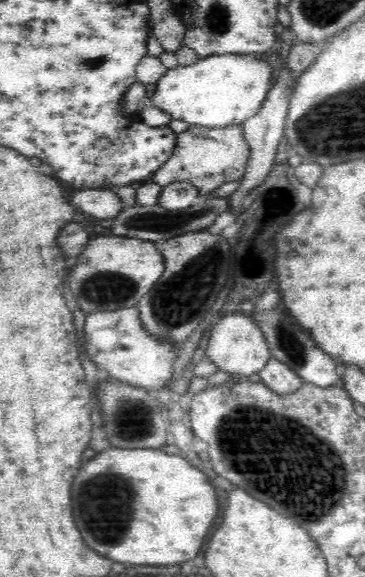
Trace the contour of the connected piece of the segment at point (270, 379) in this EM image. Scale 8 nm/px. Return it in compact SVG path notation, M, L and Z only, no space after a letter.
M274 356L258 374L266 387L277 393L291 393L302 388L303 380L300 375L281 360L274 359Z

